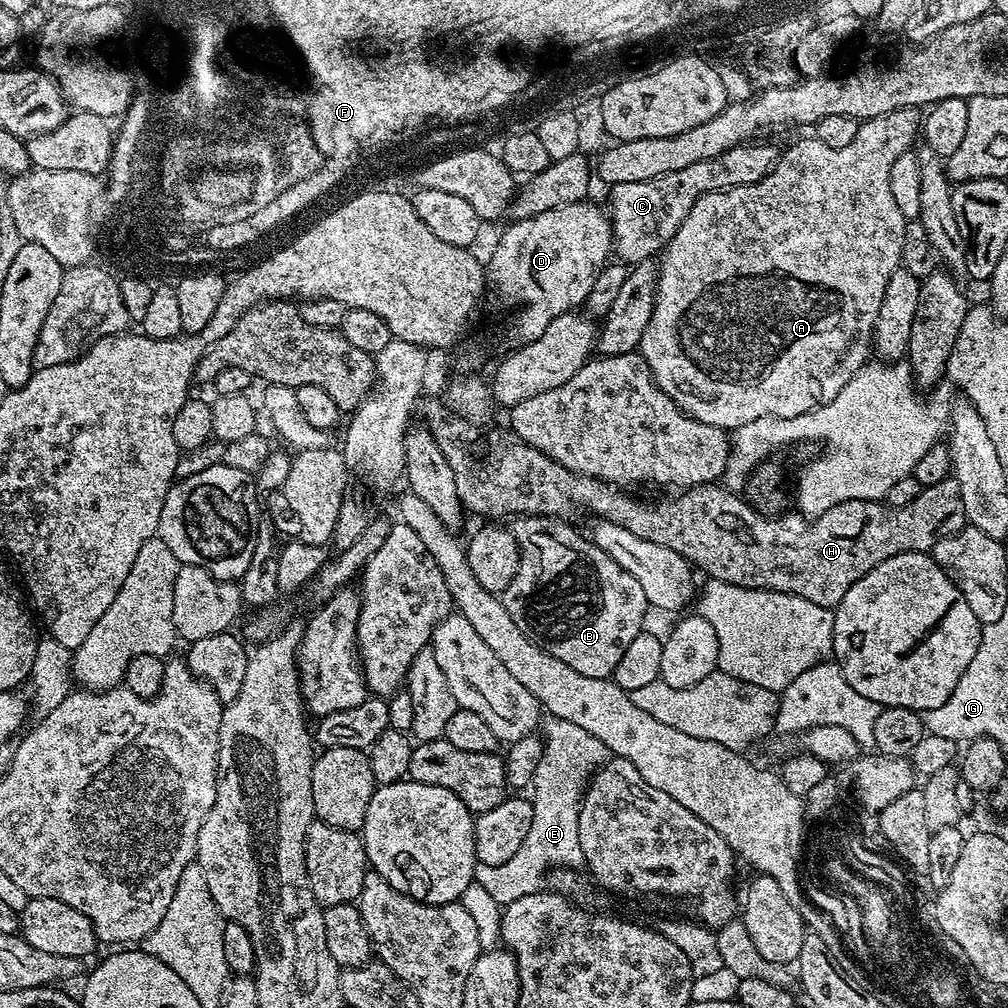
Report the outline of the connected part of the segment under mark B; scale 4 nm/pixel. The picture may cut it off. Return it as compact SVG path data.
M521 516L513 524L516 525L511 525L510 531L520 546L520 565L506 593L510 618L514 618L514 623L518 625L518 630L522 630L522 634L529 636L535 644L542 646L550 654L554 654L554 658L562 658L562 662L566 662L566 666L574 666L574 670L578 670L578 674L586 674L586 678L609 679L613 675L615 667L618 666L618 662L626 653L626 648L630 646L630 642L633 642L645 627L644 615L650 612L650 605L646 594L642 594L642 586L638 586L637 580L630 578L630 574L626 574L626 570L622 570L622 566L618 566L618 562L614 562L614 558L610 558L600 547L593 544L585 533L583 536L582 533L575 532L568 525L571 523L565 522L563 519L550 516Z

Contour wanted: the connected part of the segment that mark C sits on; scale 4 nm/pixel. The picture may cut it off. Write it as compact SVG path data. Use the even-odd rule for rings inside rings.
M752 142L747 146L731 148L718 158L706 158L706 162L694 162L683 170L650 178L646 182L622 182L611 185L606 204L612 221L612 252L617 261L629 266L663 253L674 238L678 226L690 214L690 206L707 192L721 192L734 186L753 184L770 174L780 158L781 149L768 142ZM656 252L656 253L655 253Z

